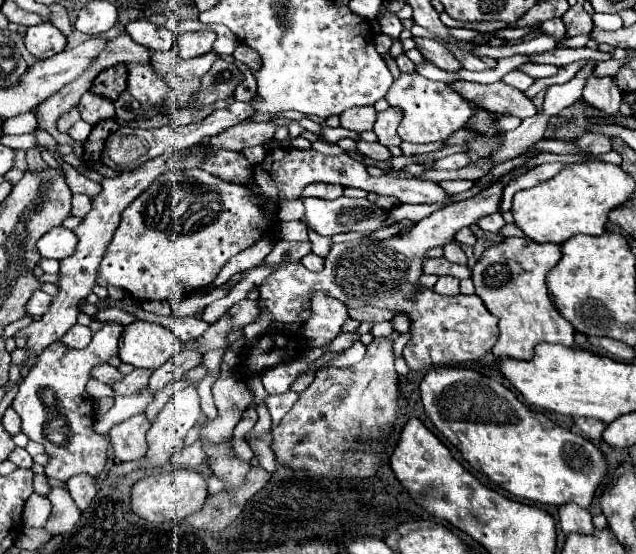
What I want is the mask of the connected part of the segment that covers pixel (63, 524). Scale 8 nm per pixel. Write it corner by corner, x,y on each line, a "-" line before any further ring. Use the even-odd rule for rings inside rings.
51,487
47,497
53,505
53,511
51,511
51,517
45,525
45,529
51,535
71,531
73,525
79,521
81,511
79,511
79,507
75,507
75,503
71,503
71,495
67,495
67,487

